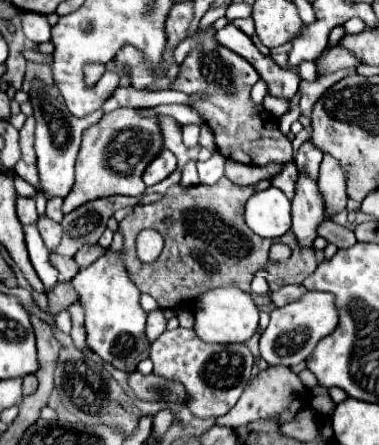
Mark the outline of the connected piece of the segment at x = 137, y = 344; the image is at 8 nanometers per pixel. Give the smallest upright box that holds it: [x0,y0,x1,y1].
[71,251,149,373]

